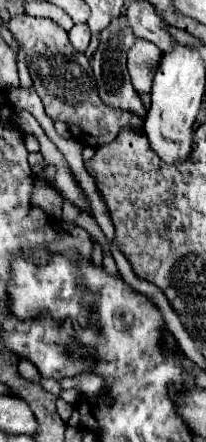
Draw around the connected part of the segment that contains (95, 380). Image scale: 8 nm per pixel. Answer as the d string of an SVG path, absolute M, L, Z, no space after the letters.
M95 373L79 374L75 378L64 378L59 380L59 383L64 390L81 388L81 391L89 397L98 394L106 387L104 379Z

